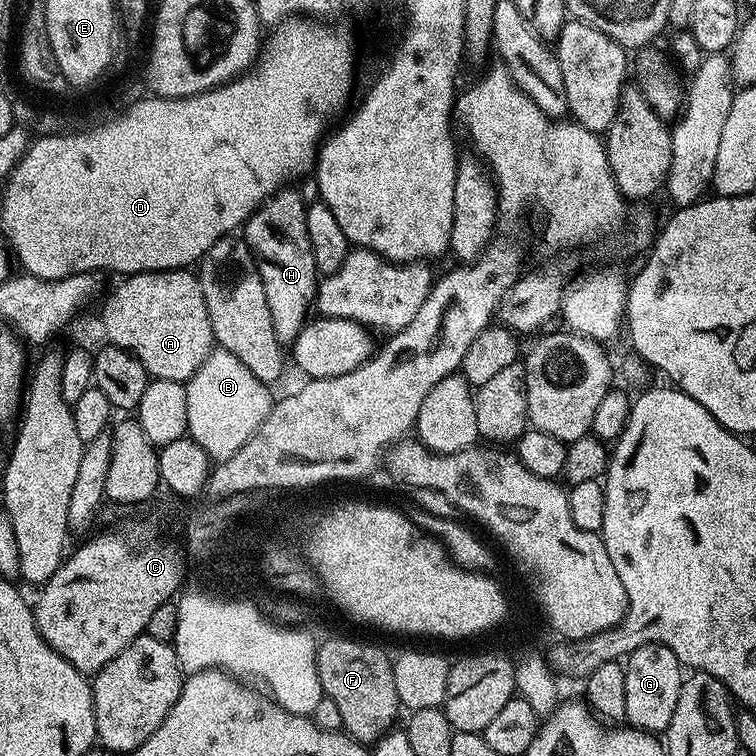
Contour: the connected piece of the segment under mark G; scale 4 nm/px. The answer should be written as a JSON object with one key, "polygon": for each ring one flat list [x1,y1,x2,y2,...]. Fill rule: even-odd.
{"polygon":[[643,644,628,653,623,661,626,682,626,714,624,720,643,732,664,734,670,726,677,705,679,688,686,677,680,659,661,644]]}

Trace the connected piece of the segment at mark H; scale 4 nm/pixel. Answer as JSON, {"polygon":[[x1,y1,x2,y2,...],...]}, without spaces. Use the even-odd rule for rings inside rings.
{"polygon":[[285,186,279,192,275,192,269,200,263,200,252,213,250,219,242,225,242,238,248,243,253,256,256,257,256,265,262,278,262,286,266,290,266,302,270,306,270,319,274,321,274,334,281,345,291,345,296,335,304,329,309,319,310,309,316,299,318,287,318,273,314,262,314,250,310,246,310,233,306,231,306,210,308,204,298,193,295,187]]}

